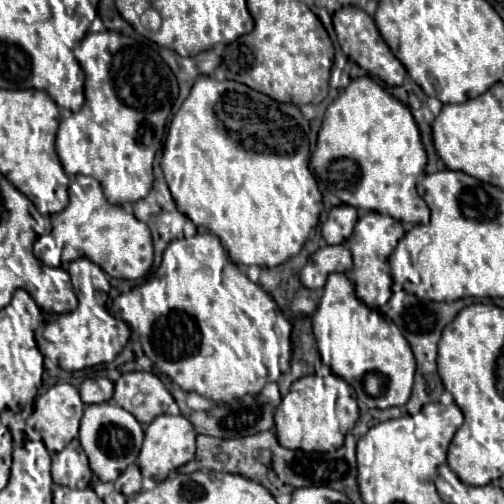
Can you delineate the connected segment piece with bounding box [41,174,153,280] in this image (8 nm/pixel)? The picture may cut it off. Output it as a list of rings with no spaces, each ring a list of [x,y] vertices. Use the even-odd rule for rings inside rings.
[[[75,176],[69,186],[69,206],[51,216],[51,226],[51,231],[41,236],[53,236],[55,246],[61,248],[61,264],[49,267],[60,267],[85,256],[113,278],[136,280],[146,276],[153,264],[153,240],[149,226],[125,212],[121,206],[109,204],[101,192],[101,184],[91,176]],[[63,251],[70,260],[62,260]]]

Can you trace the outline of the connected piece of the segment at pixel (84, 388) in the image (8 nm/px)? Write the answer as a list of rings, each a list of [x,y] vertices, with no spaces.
[[[97,378],[97,380],[85,380],[79,386],[81,400],[85,404],[101,404],[113,398],[113,382],[107,378]]]

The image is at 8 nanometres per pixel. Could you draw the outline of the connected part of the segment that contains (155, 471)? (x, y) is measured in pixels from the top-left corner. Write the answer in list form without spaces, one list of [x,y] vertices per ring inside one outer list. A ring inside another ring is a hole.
[[[161,414],[157,416],[147,428],[145,428],[145,440],[143,440],[143,448],[141,454],[137,458],[141,474],[155,478],[155,480],[163,480],[167,478],[167,474],[183,464],[187,464],[189,460],[193,460],[195,456],[195,438],[197,432],[193,428],[193,424],[183,418],[183,416],[169,416],[169,414]]]

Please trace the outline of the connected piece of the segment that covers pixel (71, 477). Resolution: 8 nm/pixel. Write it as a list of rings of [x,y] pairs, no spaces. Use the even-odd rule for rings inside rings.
[[[79,440],[69,442],[69,446],[65,446],[65,450],[57,452],[53,456],[51,476],[53,476],[55,484],[67,486],[67,488],[87,488],[89,486],[93,472],[89,468],[87,456],[85,456]]]

